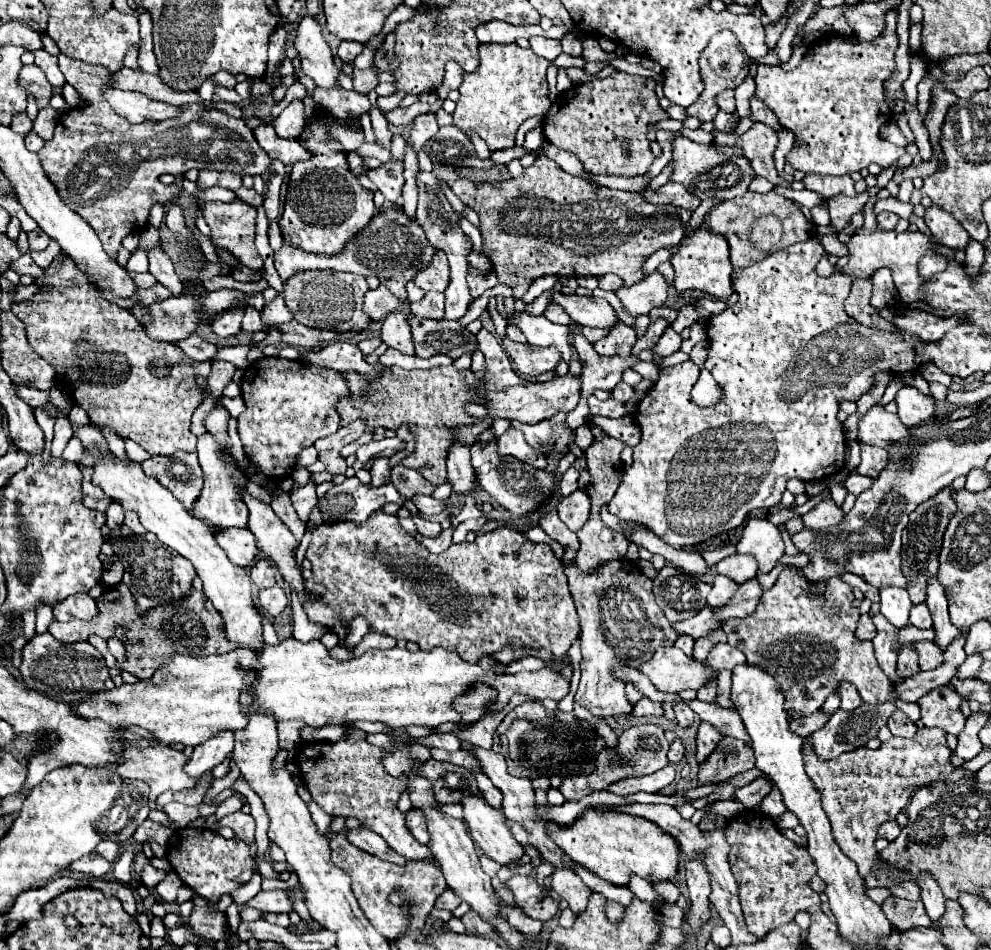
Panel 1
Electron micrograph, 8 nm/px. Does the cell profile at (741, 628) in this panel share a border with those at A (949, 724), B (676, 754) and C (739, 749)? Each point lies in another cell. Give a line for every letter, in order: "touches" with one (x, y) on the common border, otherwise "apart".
A: touches (919, 711)
B: apart
C: apart

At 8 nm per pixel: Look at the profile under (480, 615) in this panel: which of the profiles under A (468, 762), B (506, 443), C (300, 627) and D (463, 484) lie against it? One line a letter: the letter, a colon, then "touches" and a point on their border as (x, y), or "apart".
A: apart
B: apart
C: touches (313, 621)
D: apart

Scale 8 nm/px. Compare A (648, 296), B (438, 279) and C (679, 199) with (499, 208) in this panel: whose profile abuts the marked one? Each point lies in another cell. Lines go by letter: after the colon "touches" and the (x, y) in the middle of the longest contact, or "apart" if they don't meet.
A: touches (635, 282)
B: apart
C: touches (659, 204)

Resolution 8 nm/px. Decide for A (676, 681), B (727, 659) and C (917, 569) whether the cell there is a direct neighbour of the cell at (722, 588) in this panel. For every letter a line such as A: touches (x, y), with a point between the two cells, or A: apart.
A: apart
B: apart
C: apart

